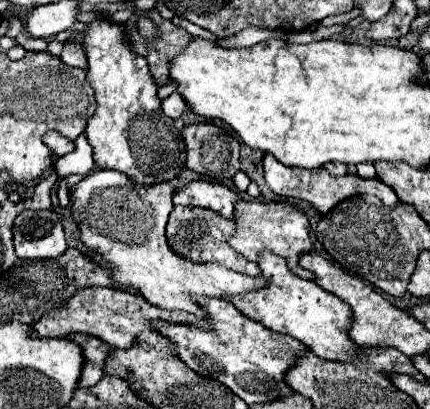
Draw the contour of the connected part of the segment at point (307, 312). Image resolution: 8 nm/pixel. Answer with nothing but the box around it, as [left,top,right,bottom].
[222,251,358,361]

